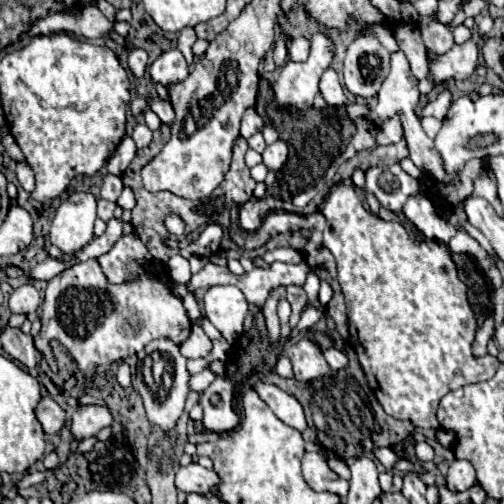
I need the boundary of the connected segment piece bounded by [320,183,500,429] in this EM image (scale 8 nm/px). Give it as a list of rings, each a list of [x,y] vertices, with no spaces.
[[[352,183],[334,185],[320,211],[328,221],[323,231],[323,246],[336,257],[338,281],[348,307],[350,345],[358,355],[370,389],[382,409],[394,419],[410,419],[422,429],[440,427],[436,421],[440,399],[462,385],[488,381],[500,365],[500,361],[492,355],[472,355],[478,325],[466,297],[468,289],[458,279],[458,271],[448,249],[436,241],[416,243],[400,223],[372,217],[362,207]]]

